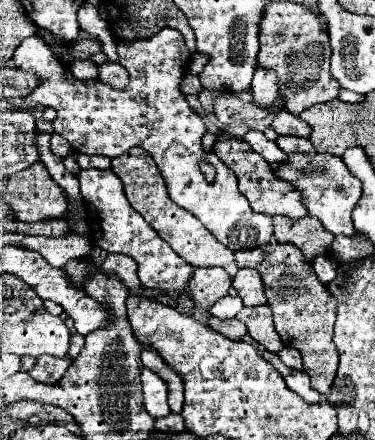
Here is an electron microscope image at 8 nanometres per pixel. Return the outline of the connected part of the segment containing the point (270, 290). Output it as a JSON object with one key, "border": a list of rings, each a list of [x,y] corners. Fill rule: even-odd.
{"border":[[[269,242],[255,250],[235,252],[235,260],[239,268],[259,270],[263,278],[267,304],[273,310],[273,322],[277,334],[281,336],[281,342],[301,352],[305,372],[311,376],[311,386],[317,392],[327,394],[339,364],[339,352],[333,344],[333,322],[337,308],[337,300],[333,298],[333,294],[329,294],[327,286],[323,286],[317,280],[313,266],[309,270],[309,264],[305,262],[301,250],[293,244]]]}

